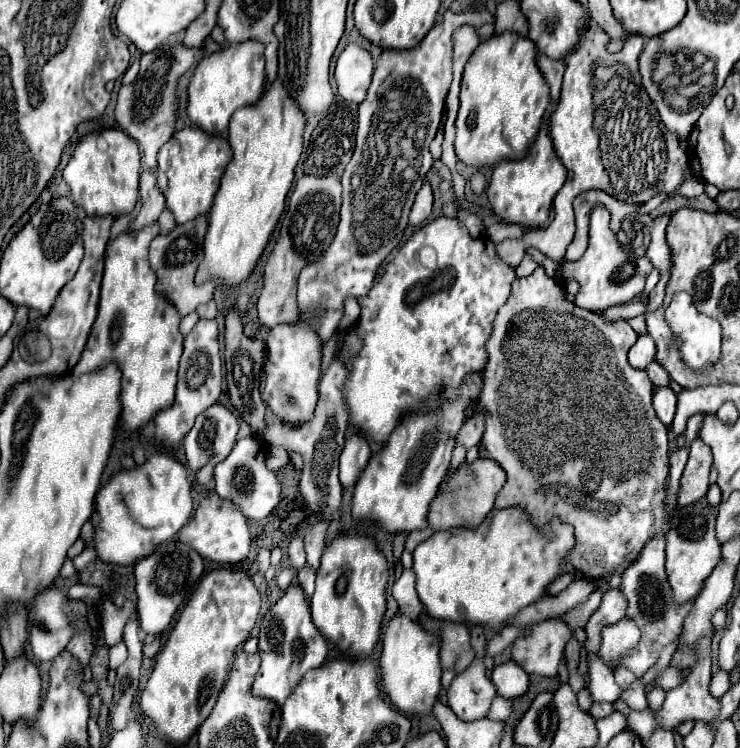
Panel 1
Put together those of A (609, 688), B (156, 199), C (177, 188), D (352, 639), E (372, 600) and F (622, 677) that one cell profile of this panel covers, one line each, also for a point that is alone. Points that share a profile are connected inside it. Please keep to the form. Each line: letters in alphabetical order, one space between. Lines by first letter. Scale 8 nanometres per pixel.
A
B
C
D E
F

